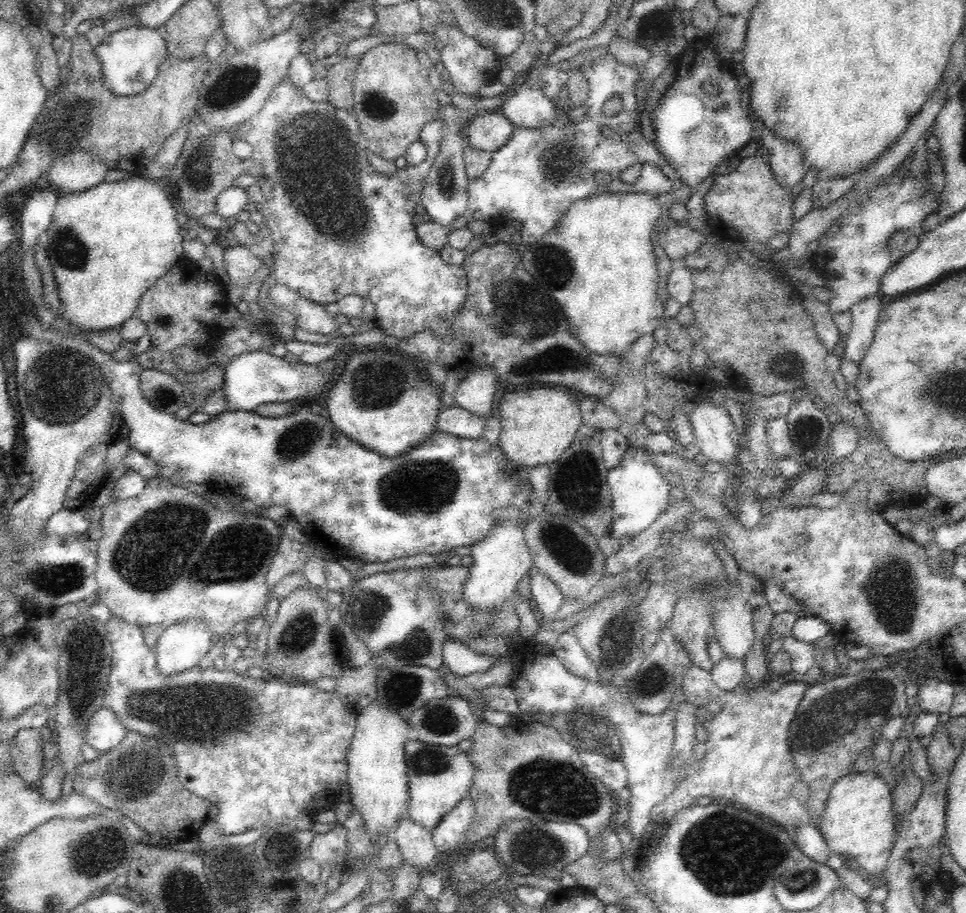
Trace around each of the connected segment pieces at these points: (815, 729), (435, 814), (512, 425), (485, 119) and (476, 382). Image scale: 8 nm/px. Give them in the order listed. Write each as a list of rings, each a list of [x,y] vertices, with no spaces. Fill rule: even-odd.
[[[898,662],[890,670],[878,670],[878,672],[860,672],[860,676],[838,675],[834,680],[828,682],[814,683],[810,685],[804,694],[802,703],[796,712],[796,717],[790,727],[789,742],[792,746],[792,762],[796,765],[797,771],[802,775],[810,791],[810,817],[811,824],[819,828],[820,820],[826,809],[827,799],[832,785],[843,776],[854,772],[852,764],[865,749],[873,747],[876,736],[880,736],[881,729],[887,724],[888,718],[899,715],[906,715],[908,712],[909,695],[904,692],[904,682],[900,680],[898,672],[902,662]]]
[[[412,736],[408,738],[404,752],[409,776],[408,818],[431,831],[468,795],[474,767],[458,746],[428,744]]]
[[[532,388],[524,392],[516,392],[504,398],[500,402],[501,432],[498,444],[504,454],[514,463],[524,468],[537,467],[544,464],[556,462],[563,452],[572,444],[572,441],[579,436],[578,428],[583,424],[580,407],[572,392],[564,388]]]
[[[490,110],[467,119],[464,131],[468,146],[493,153],[508,142],[515,127],[504,115]]]
[[[479,368],[455,388],[455,405],[473,415],[488,419],[492,410],[496,374],[490,368]]]

